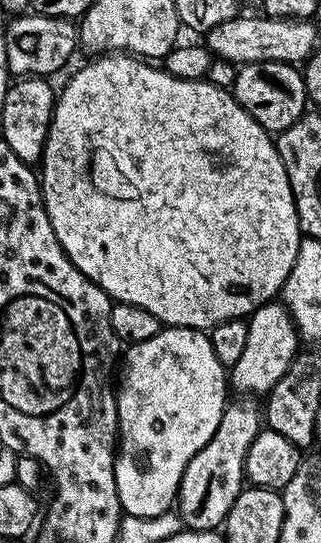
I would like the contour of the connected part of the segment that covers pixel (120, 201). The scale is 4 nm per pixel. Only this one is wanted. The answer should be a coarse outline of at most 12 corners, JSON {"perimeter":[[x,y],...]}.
{"perimeter":[[126,52],[58,91],[69,260],[207,332],[301,237],[231,90]]}

